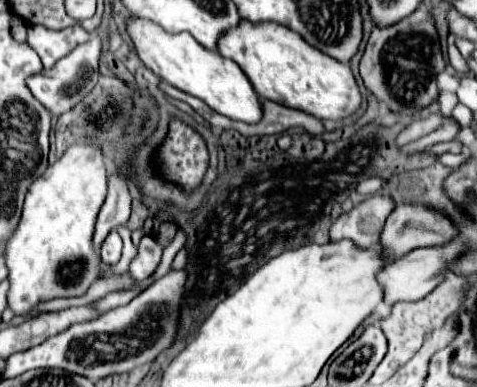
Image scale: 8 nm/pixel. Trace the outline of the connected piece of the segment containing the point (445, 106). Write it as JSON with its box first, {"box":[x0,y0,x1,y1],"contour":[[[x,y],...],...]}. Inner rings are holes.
{"box":[439,91,457,115],"contour":[[[443,91],[443,93],[439,95],[439,105],[441,105],[441,113],[443,113],[443,115],[449,115],[451,109],[457,105],[457,97],[455,97],[455,93],[447,93],[447,91]]]}

